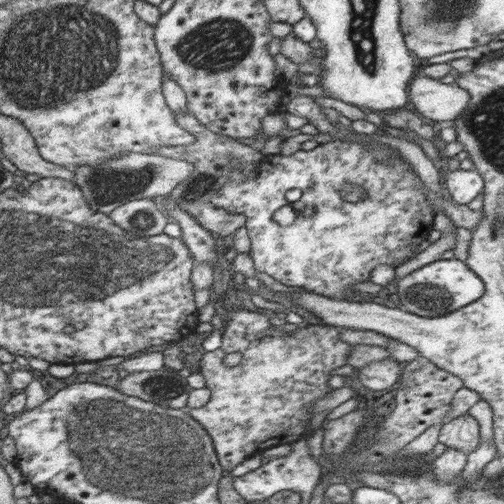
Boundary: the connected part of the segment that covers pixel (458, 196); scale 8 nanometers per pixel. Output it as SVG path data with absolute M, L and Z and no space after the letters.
M476 168L454 171L444 169L442 177L443 191L452 201L460 205L471 203L480 193L484 192L486 183Z

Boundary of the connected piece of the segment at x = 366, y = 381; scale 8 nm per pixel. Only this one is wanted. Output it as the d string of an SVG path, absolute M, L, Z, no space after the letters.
M389 357L367 364L358 371L358 378L366 388L381 391L396 387L402 370L399 361L396 363L395 359Z

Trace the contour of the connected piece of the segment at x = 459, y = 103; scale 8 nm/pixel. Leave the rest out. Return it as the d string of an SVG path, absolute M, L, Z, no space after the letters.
M416 78L409 83L408 96L418 113L434 122L456 121L468 107L470 96L464 88L432 78Z

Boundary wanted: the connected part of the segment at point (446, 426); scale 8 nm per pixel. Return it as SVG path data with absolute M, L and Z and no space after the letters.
M468 413L441 425L439 442L468 454L479 446L478 421Z

